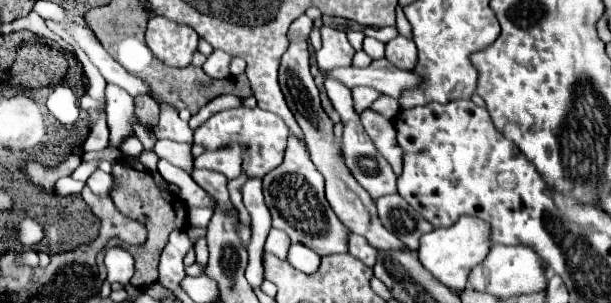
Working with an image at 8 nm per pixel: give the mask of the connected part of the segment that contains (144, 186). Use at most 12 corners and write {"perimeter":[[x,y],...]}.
{"perimeter":[[137,158],[113,166],[121,214],[149,230],[135,258],[133,286],[157,280],[159,256],[173,230],[187,226],[187,206],[161,192]]}

